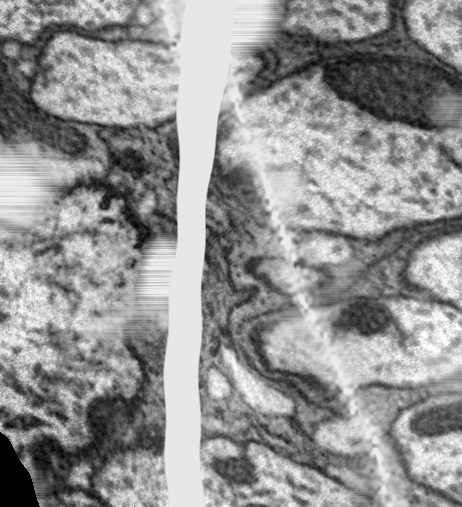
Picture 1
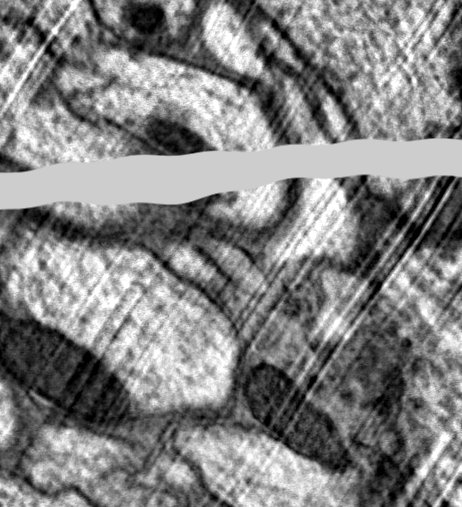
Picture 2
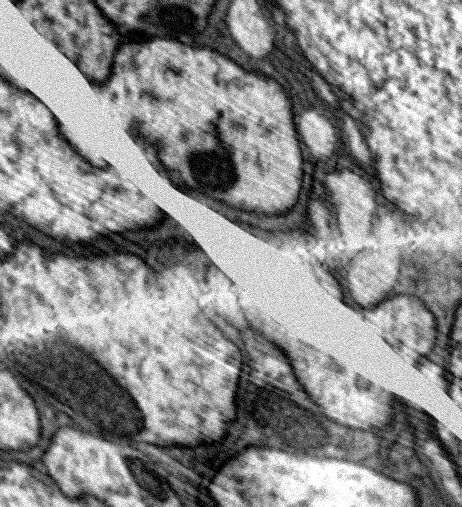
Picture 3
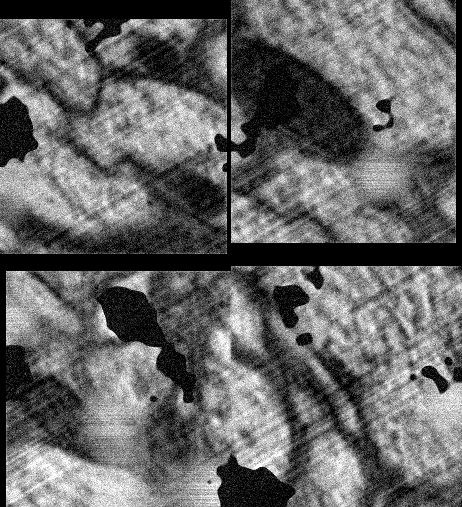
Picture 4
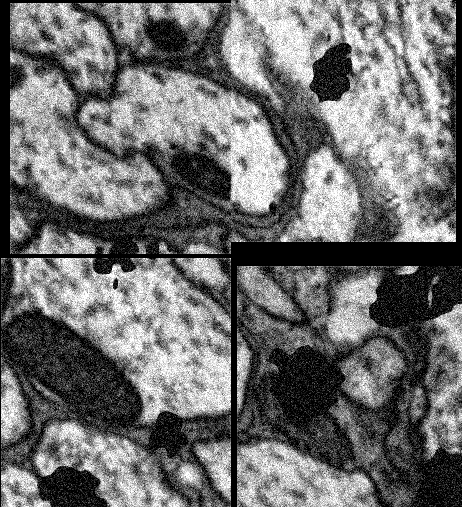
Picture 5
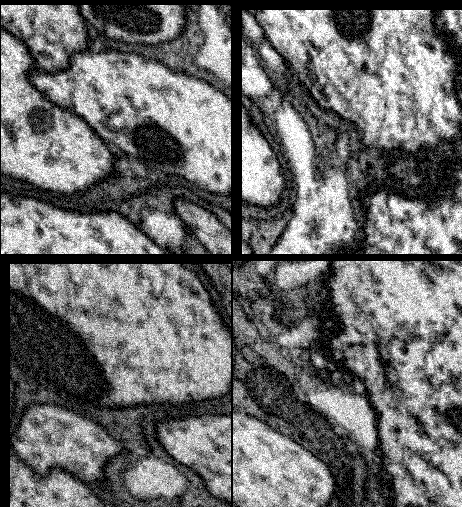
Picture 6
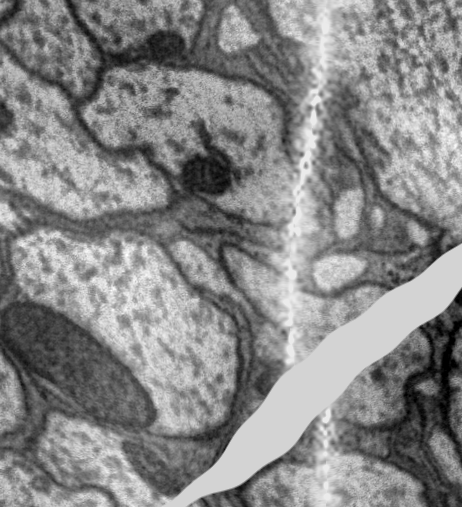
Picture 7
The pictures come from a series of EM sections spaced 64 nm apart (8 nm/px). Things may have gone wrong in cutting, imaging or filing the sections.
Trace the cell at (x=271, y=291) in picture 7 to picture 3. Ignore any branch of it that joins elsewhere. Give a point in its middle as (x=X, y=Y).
(x=354, y=378)

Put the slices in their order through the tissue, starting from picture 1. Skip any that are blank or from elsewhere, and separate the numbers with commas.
1, 6, 2, 5, 4, 3, 7

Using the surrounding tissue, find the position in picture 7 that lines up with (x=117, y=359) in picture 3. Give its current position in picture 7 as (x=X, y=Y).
(x=107, y=328)

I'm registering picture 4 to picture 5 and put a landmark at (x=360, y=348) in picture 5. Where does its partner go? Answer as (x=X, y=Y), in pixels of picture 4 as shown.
(x=124, y=347)

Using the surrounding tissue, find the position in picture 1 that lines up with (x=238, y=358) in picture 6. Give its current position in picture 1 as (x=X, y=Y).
(x=170, y=174)

